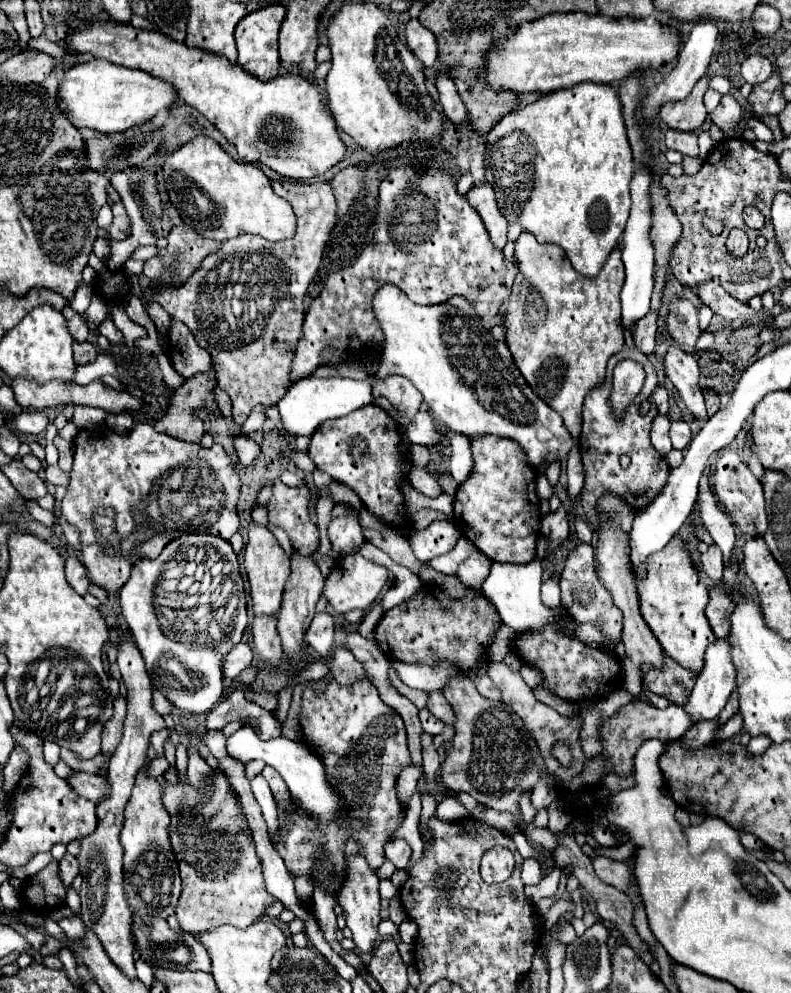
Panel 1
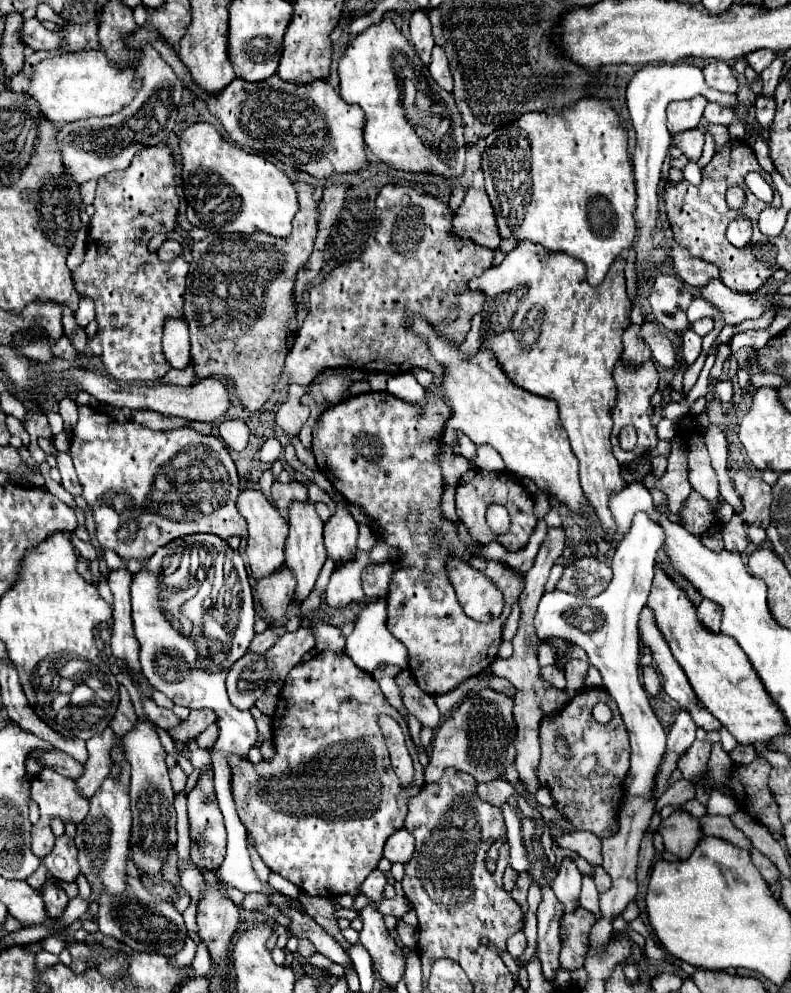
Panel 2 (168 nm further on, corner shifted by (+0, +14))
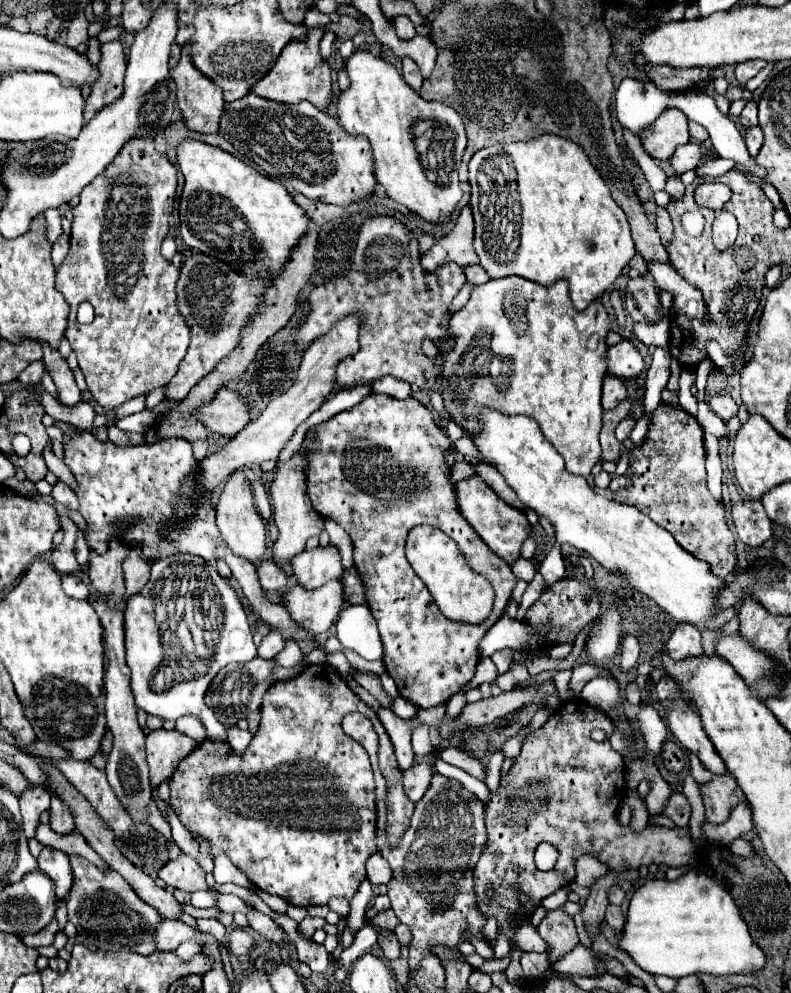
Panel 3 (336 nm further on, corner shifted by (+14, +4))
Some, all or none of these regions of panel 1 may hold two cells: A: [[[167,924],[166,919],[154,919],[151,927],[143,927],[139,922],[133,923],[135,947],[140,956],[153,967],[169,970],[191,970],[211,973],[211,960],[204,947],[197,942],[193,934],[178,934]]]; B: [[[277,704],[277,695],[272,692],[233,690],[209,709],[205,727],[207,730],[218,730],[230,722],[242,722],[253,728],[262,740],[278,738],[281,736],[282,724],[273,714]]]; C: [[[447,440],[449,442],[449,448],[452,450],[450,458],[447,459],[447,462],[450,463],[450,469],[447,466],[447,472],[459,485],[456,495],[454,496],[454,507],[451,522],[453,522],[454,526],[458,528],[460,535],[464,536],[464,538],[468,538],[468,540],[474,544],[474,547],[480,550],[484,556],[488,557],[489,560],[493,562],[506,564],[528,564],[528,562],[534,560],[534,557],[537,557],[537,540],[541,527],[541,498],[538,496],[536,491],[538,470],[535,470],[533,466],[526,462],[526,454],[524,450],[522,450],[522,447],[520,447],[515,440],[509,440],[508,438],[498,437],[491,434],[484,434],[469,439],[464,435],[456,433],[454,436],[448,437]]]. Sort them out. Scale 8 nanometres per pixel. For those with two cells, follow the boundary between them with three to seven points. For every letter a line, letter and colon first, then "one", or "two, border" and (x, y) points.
A: one
B: two, border (244, 691), (246, 698), (272, 712)
C: two, border (469, 439), (472, 469), (465, 480), (459, 485)

